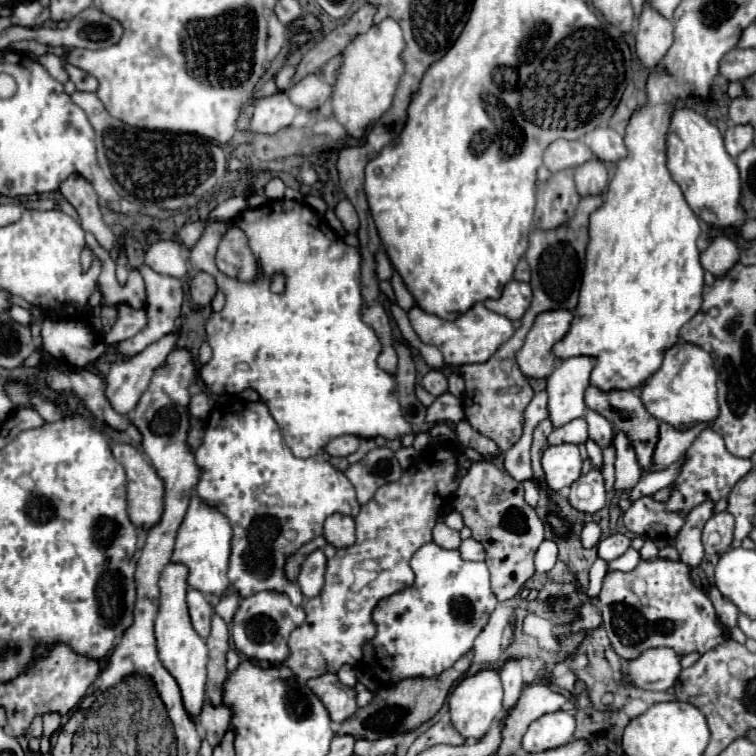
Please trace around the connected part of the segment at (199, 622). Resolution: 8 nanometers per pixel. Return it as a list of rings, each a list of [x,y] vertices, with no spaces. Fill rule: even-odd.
[[[193,588],[187,590],[187,606],[189,606],[189,616],[191,616],[191,624],[195,632],[201,638],[207,638],[211,630],[213,606],[205,600],[205,596],[199,590],[193,590]]]

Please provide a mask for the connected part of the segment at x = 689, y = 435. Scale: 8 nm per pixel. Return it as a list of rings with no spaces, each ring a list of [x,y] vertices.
[[[661,422],[659,424],[659,440],[657,440],[657,446],[655,446],[655,468],[651,468],[651,472],[657,472],[657,470],[671,466],[681,454],[687,452],[687,448],[695,442],[695,438],[707,426],[709,424],[697,424],[691,430],[679,432],[673,426]]]

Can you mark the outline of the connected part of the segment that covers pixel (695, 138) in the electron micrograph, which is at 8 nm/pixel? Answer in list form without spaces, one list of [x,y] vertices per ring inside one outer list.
[[[677,108],[667,134],[667,166],[673,180],[681,186],[691,210],[707,224],[737,228],[747,214],[741,208],[741,178],[735,160],[723,146],[723,136],[715,124],[689,108]]]

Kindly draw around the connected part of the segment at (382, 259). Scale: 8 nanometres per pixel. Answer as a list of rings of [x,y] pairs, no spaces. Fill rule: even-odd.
[[[379,252],[377,254],[377,276],[379,276],[379,280],[389,280],[391,274],[393,274],[393,266],[391,266],[387,254]]]

